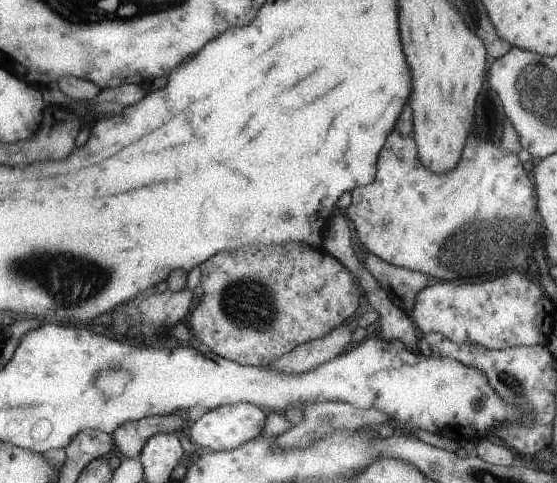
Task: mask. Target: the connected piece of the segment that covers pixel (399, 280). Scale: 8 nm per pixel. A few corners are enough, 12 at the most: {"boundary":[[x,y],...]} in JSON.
{"boundary":[[372,253],[362,266],[390,302],[411,310],[425,274],[392,266]]}

